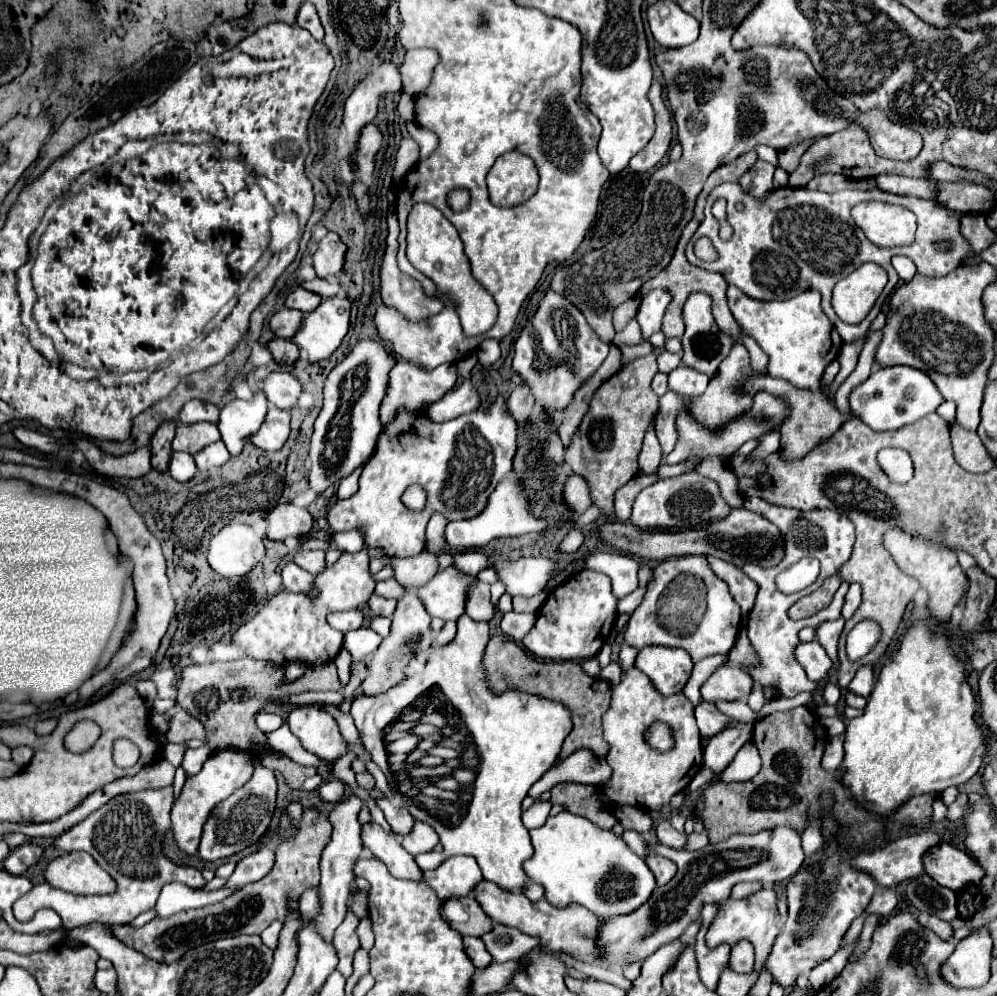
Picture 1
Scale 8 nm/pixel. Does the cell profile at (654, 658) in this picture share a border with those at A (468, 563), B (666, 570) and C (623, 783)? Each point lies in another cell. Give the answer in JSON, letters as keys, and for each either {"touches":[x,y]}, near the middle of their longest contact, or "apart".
{"A":"apart","B":{"touches":[670,647]},"C":{"touches":[654,686]}}

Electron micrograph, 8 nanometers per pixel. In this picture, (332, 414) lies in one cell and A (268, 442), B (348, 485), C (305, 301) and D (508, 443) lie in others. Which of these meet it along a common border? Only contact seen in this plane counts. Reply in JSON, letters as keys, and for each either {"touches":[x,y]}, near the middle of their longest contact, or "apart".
{"A":"apart","B":{"touches":[348,475]},"C":"apart","D":{"touches":[376,446]}}

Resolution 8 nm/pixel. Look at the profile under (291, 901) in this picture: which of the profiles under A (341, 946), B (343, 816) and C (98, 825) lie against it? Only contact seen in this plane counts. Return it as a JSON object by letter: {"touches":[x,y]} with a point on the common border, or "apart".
{"A":"apart","B":{"touches":[322,850]},"C":{"touches":[120,924]}}

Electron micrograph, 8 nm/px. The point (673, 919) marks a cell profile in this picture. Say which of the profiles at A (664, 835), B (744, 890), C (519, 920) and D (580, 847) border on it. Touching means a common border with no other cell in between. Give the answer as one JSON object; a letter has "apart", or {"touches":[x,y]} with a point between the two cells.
{"A":{"touches":[666,845]},"B":{"touches":[746,881]},"C":{"touches":[597,940]},"D":{"touches":[633,910]}}

